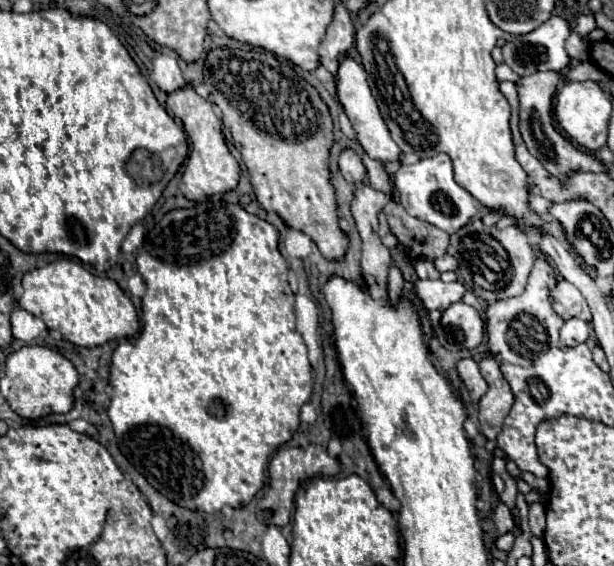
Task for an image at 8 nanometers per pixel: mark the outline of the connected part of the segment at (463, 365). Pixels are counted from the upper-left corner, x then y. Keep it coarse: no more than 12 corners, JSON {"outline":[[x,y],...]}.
{"outline":[[474,359],[458,363],[458,375],[472,403],[486,393],[484,377]]}

